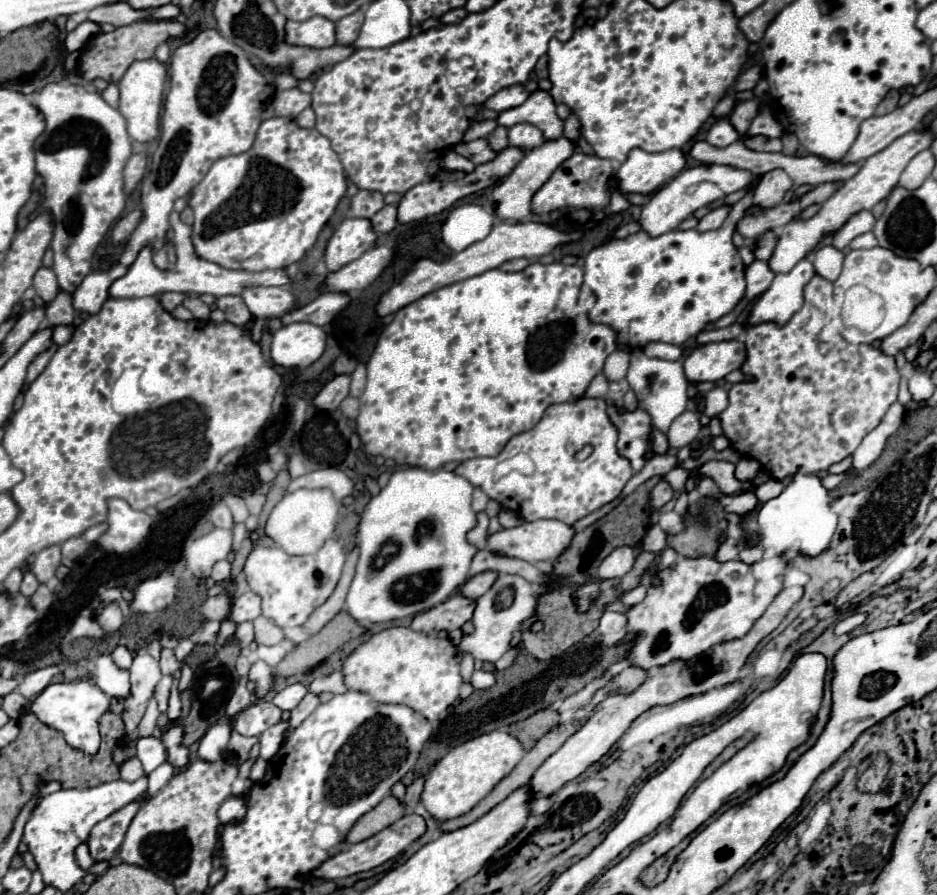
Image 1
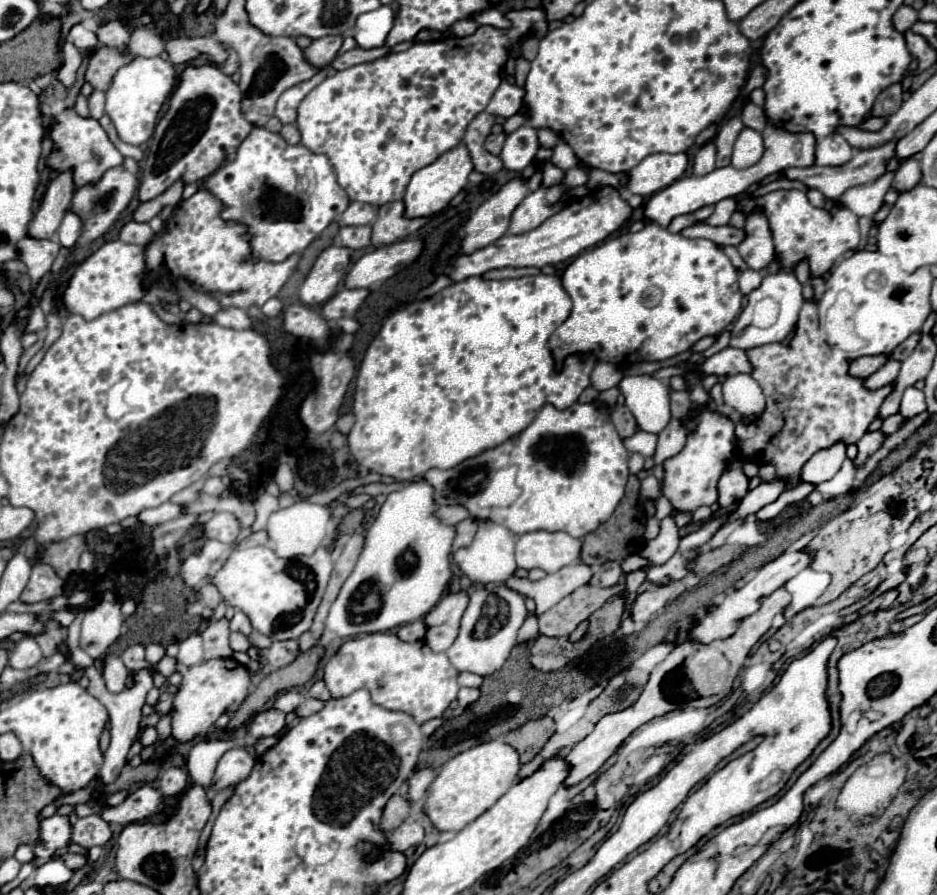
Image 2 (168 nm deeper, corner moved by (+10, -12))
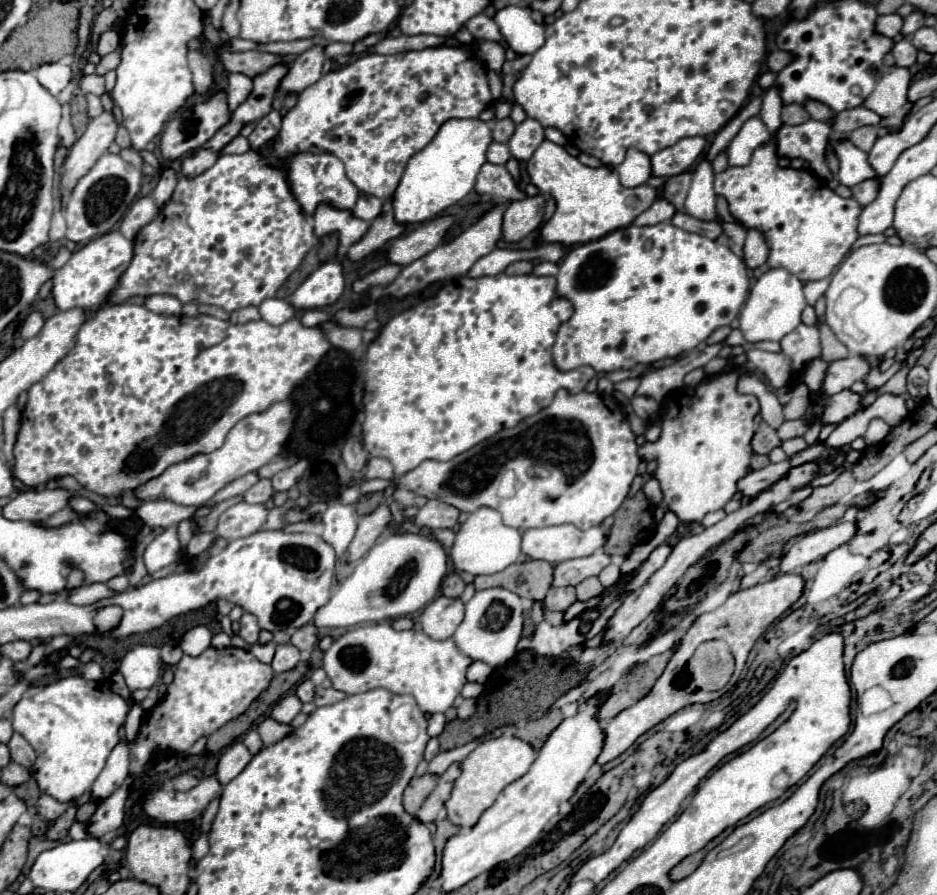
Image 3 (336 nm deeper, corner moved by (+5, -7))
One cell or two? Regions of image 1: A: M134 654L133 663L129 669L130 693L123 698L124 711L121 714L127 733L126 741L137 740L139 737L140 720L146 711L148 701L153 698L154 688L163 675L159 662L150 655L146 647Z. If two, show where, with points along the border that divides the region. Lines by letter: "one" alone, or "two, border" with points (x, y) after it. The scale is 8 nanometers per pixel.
A: one

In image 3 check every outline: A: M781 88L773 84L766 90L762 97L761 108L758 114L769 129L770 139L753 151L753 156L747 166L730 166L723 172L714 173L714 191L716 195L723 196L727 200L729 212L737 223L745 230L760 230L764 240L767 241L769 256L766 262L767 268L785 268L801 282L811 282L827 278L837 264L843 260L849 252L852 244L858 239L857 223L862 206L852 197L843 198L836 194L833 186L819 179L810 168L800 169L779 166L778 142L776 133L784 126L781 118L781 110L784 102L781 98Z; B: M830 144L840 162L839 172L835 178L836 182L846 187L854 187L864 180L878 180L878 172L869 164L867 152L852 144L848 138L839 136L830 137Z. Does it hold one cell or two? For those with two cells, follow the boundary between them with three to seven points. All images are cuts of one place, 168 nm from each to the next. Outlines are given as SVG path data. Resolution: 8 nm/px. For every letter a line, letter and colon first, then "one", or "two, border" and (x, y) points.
A: one
B: one

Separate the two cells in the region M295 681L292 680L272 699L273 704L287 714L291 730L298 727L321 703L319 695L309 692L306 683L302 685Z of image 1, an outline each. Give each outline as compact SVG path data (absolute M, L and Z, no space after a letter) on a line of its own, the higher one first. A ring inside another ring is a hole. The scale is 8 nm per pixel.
M292 680L272 699L273 704L280 707L285 714L292 712L292 709L295 709L296 705L299 705L304 696L309 693L306 683L302 685L302 683L295 683L295 681Z
M311 692L306 694L304 699L300 701L300 704L296 705L295 709L292 709L292 712L287 714L287 717L289 718L289 725L291 725L291 730L298 727L298 725L300 725L306 717L309 717L309 715L316 710L320 703L321 700L319 699L319 695Z

